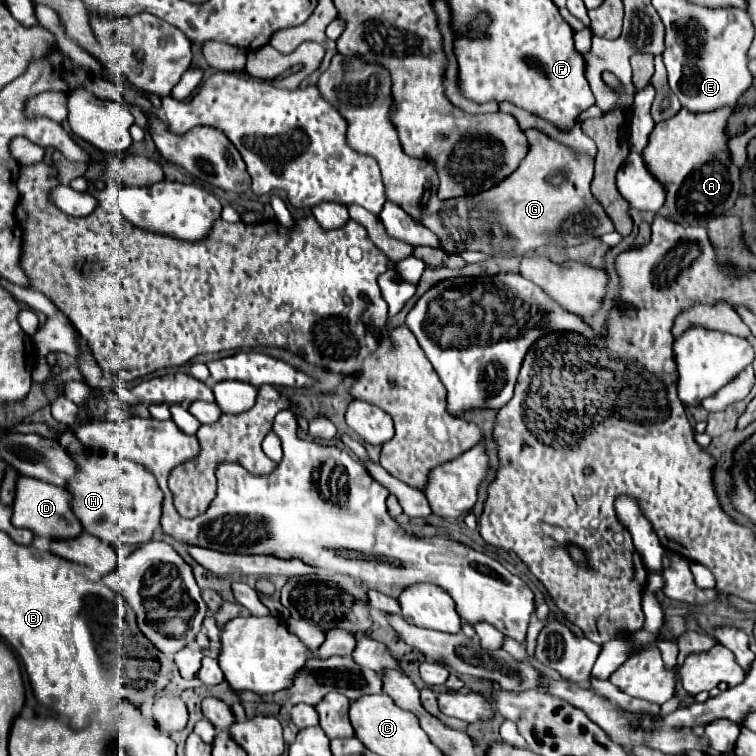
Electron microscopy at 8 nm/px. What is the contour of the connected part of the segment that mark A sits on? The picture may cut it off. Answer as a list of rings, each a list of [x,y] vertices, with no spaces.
[[[683,107],[671,119],[657,123],[649,137],[649,145],[643,151],[643,159],[649,167],[649,171],[665,185],[665,189],[667,189],[665,207],[669,209],[669,215],[679,223],[693,223],[695,219],[705,221],[705,219],[709,219],[709,213],[711,213],[711,219],[719,217],[719,215],[727,213],[741,195],[741,189],[743,189],[741,169],[737,165],[733,165],[733,161],[729,157],[729,149],[727,149],[727,141],[729,141],[727,139],[727,121],[729,121],[731,113],[733,113],[733,107],[717,109],[713,113],[691,113],[689,109]]]

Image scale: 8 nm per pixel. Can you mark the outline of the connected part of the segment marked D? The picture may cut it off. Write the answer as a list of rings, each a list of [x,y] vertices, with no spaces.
[[[25,475],[19,477],[17,481],[17,495],[13,501],[13,525],[27,527],[35,535],[49,537],[49,539],[69,539],[83,533],[81,521],[77,521],[77,517],[71,511],[71,493],[57,485],[45,483],[35,477],[25,477]]]

